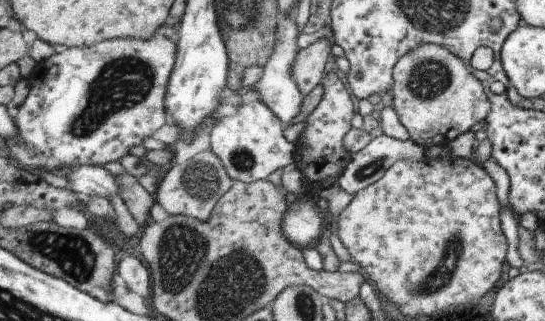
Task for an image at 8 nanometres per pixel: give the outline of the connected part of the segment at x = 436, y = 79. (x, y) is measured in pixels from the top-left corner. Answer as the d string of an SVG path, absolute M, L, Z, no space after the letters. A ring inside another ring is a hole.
M420 44L404 54L392 68L392 108L398 121L405 127L410 140L429 149L432 146L448 145L457 135L480 123L488 113L490 104L481 83L467 69L466 63L454 57L447 49L434 44Z

